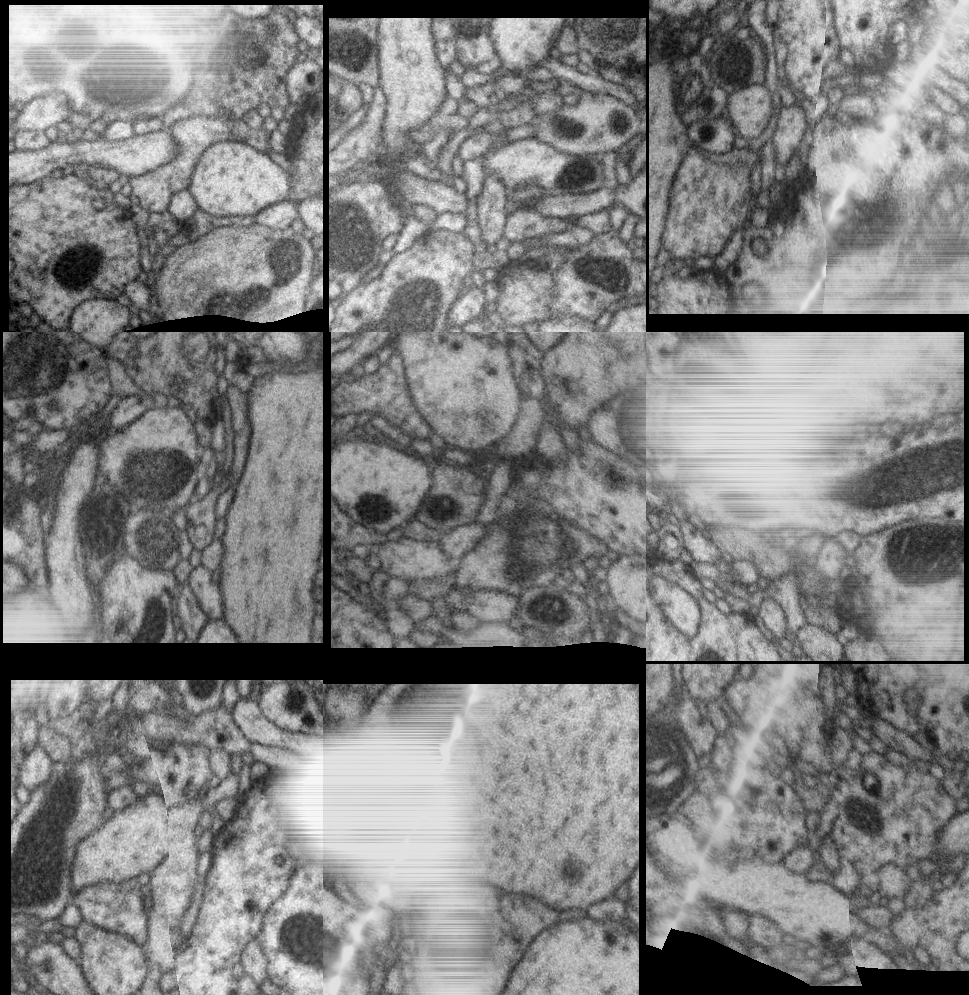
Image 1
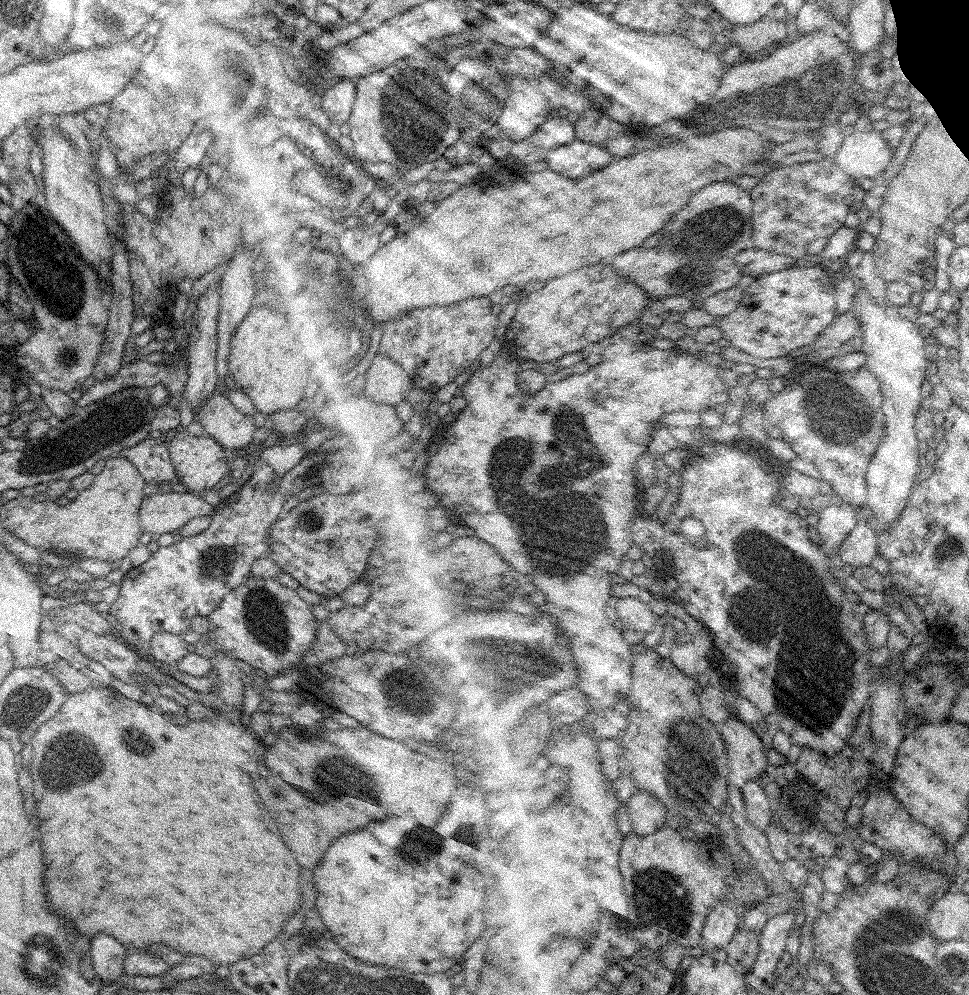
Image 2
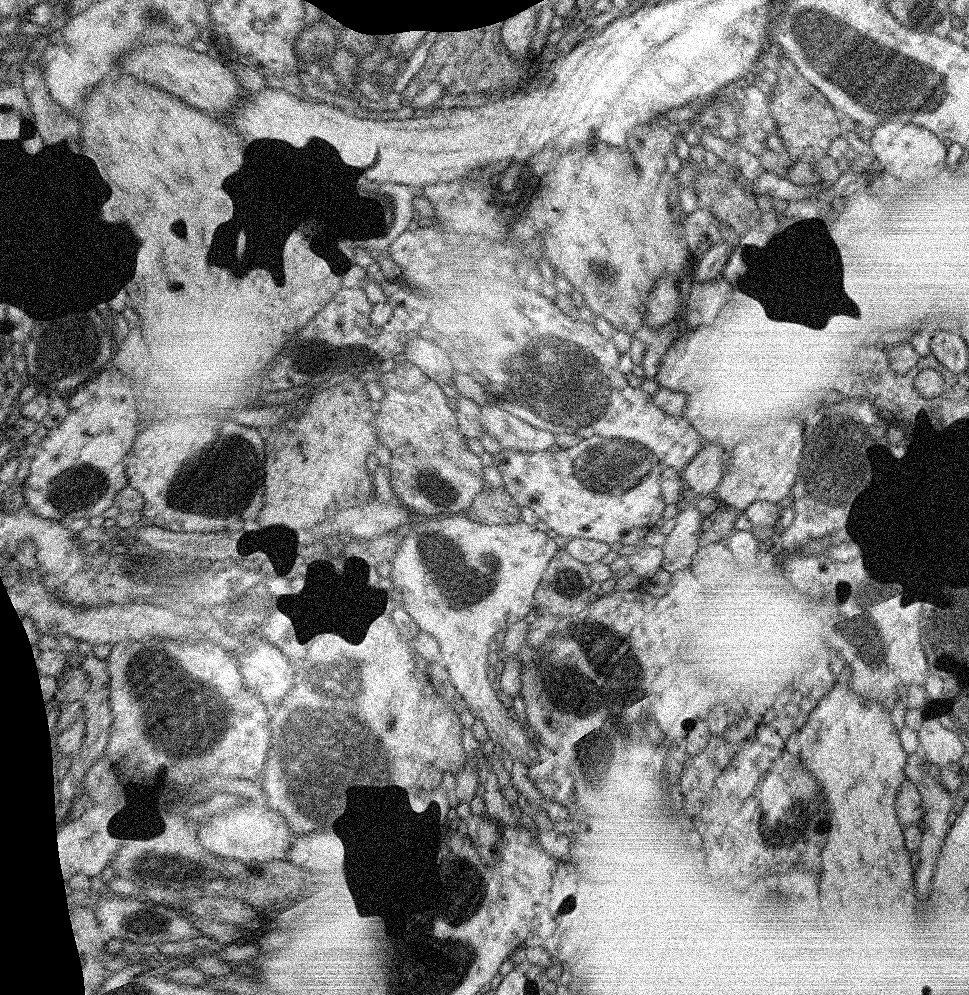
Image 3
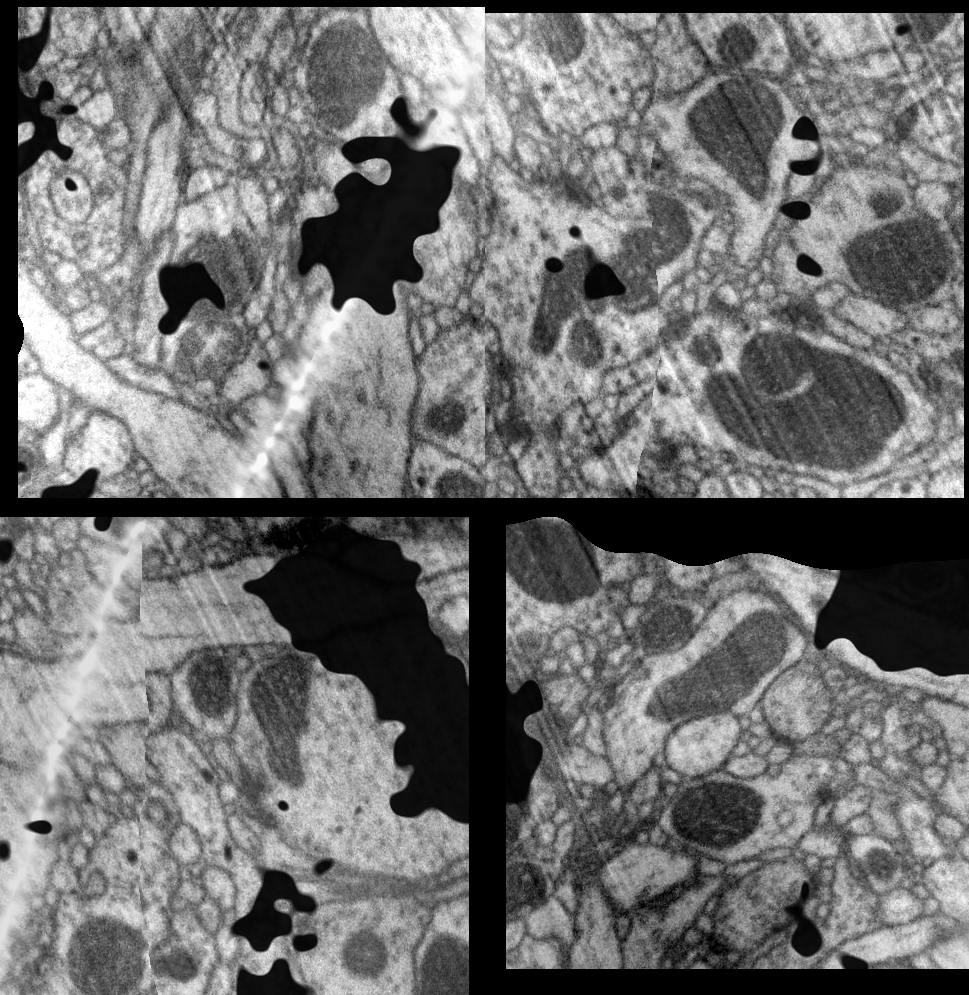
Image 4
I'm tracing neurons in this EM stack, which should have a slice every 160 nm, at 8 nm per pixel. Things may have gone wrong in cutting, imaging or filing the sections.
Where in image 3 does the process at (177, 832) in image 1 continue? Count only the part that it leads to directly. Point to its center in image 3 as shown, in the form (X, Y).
(662, 304)

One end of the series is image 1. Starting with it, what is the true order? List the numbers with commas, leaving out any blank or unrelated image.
1, 2, 4, 3

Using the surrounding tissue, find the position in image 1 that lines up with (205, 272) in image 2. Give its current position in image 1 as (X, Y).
(578, 289)

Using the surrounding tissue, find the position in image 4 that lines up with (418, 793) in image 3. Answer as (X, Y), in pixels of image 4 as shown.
(835, 294)

